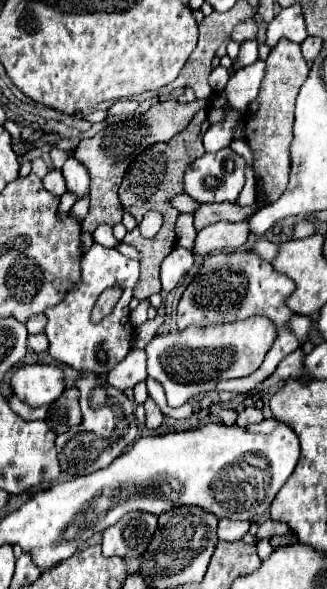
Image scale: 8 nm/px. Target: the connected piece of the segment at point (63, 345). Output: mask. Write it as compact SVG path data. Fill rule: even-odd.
M92 244L92 248L80 260L78 286L72 288L72 292L68 292L68 296L64 296L62 304L56 304L56 306L48 308L48 312L44 312L48 318L44 334L48 336L48 342L50 342L50 346L48 346L50 356L76 370L88 370L88 372L96 372L96 374L106 374L120 360L124 360L124 356L130 350L130 338L134 332L132 324L128 322L128 314L130 314L128 302L132 300L132 288L138 282L138 274L140 274L138 260L124 256L114 248L106 248L102 244ZM116 284L124 286L122 298L118 300L118 304L106 318L102 318L98 324L94 324L90 320L94 302L108 286L116 286Z

